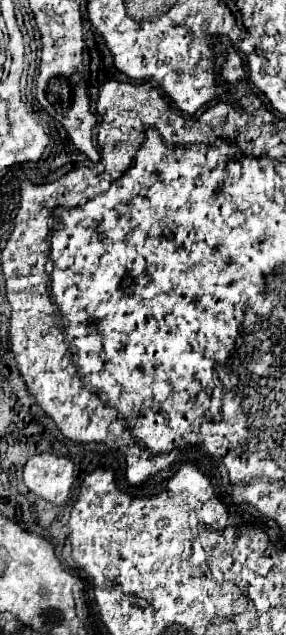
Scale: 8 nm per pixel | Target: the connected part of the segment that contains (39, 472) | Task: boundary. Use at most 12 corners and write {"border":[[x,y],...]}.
{"border":[[36,454],[24,466],[24,484],[62,506],[74,482],[64,456]]}

